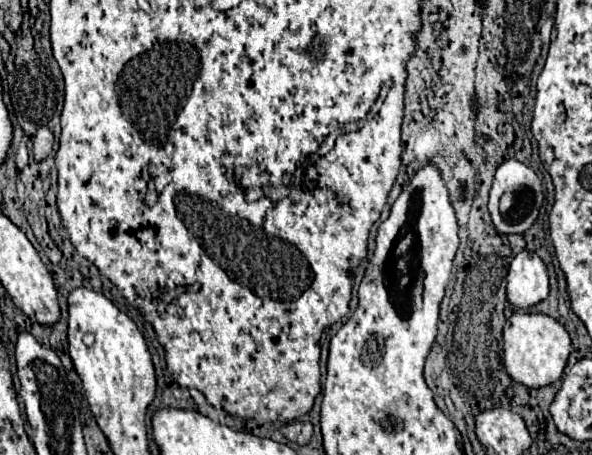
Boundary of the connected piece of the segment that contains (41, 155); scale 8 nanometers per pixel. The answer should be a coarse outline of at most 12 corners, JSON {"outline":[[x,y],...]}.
{"outline":[[41,127],[33,137],[33,157],[41,163],[53,149],[53,133]]}

